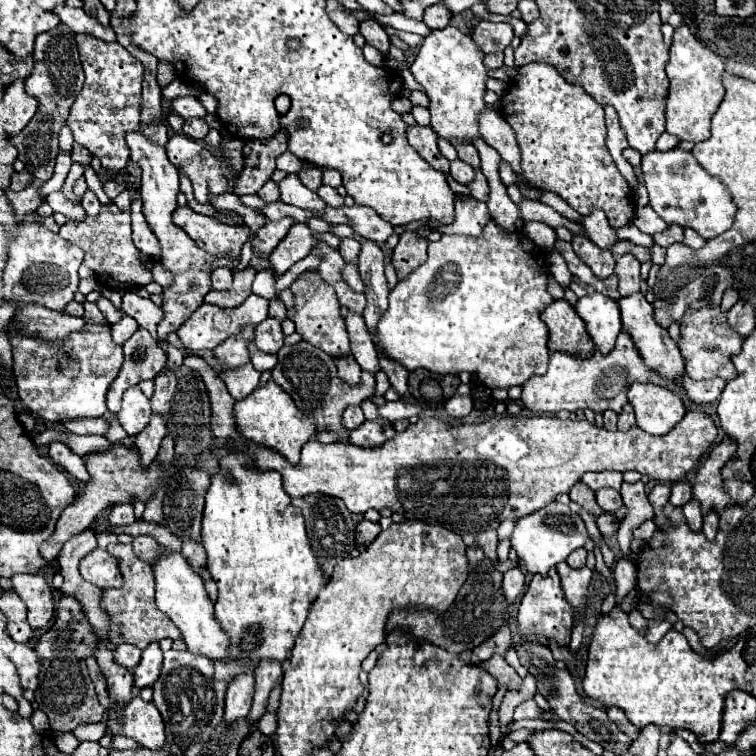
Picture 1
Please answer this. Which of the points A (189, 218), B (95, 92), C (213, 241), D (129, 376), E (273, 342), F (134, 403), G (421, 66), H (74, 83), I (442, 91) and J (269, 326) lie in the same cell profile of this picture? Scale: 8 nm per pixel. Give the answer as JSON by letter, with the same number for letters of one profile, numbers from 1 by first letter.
{"A":1,"B":2,"C":1,"D":3,"E":4,"F":5,"G":6,"H":7,"I":6,"J":4}

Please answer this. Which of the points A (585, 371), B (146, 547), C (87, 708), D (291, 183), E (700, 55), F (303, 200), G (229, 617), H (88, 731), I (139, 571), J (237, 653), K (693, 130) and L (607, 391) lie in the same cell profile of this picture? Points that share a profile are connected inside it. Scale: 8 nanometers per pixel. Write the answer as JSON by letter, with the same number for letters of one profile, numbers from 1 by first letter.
{"A":1,"B":2,"C":3,"D":4,"E":5,"F":4,"G":6,"H":7,"I":8,"J":6,"K":5,"L":1}

